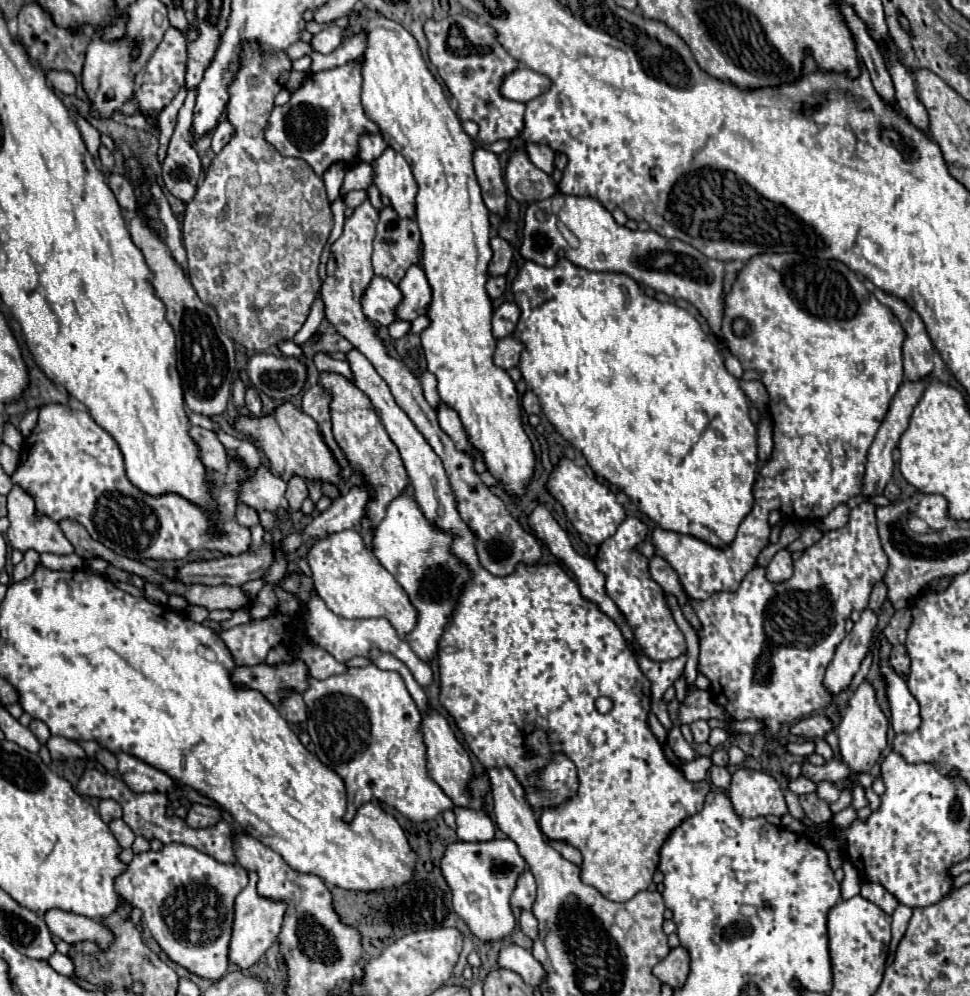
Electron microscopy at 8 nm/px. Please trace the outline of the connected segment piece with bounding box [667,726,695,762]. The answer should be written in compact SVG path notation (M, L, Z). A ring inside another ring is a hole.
M673 726L673 728L669 730L669 734L667 734L667 742L669 742L669 746L673 748L673 752L675 752L681 760L691 762L691 760L695 758L695 752L693 752L691 744L687 744L687 740L683 738L679 726Z

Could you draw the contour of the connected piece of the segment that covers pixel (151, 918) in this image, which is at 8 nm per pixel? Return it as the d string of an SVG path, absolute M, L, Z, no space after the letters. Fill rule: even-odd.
M167 844L159 852L137 854L127 870L115 878L115 890L143 912L143 926L151 930L167 956L209 980L219 980L227 972L233 902L245 886L245 868L217 862L209 854L183 844Z

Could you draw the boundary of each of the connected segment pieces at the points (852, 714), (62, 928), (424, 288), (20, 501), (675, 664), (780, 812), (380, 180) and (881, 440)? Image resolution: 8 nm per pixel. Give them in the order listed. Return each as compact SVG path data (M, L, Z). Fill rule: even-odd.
M867 680L849 698L843 718L837 726L837 736L839 736L841 760L849 766L853 776L867 774L873 768L873 764L879 760L883 748L887 746L887 718L881 712L877 698L875 698L875 690L871 688L871 684Z
M53 908L43 914L43 920L47 922L47 928L53 936L59 936L69 944L81 940L97 940L99 946L111 944L111 932L103 930L103 926L93 918Z
M413 264L407 270L403 280L399 282L399 290L403 298L395 310L395 320L411 322L417 316L425 314L427 302L431 302L431 286L427 286L427 278L419 264Z
M13 484L11 492L7 494L7 510L9 510L7 518L9 518L9 522L11 522L11 526L9 526L9 530L7 530L7 538L9 538L9 544L11 544L13 548L17 548L17 550L21 550L21 552L33 548L33 550L37 550L37 552L73 554L73 546L71 546L71 542L65 538L65 534L59 530L59 524L53 522L49 516L37 516L37 514L35 514L35 500L33 500L33 496L31 496L25 488Z
M633 652L633 656L635 656L637 664L641 666L643 674L651 682L651 710L659 718L659 722L665 726L665 730L669 730L671 720L667 714L667 702L663 700L663 692L679 678L681 670L685 668L687 655L682 654L679 658L667 660L667 662L655 662L655 660L649 660L647 656L635 654L635 652Z
M739 768L729 786L729 798L739 816L785 816L787 804L779 782L757 770Z
M393 148L373 160L373 182L383 196L387 196L401 218L415 218L417 186L405 158Z
M931 374L925 376L925 378L921 378L921 380L917 380L917 382L905 380L905 382L899 386L899 390L895 392L895 396L893 396L893 400L891 400L891 406L889 406L885 418L883 418L883 424L881 424L881 428L879 428L879 432L877 432L877 436L875 436L875 440L873 440L873 444L871 444L871 448L869 448L863 494L881 494L883 488L887 486L887 482L891 480L891 474L893 474L893 450L897 448L901 434L907 430L911 412L913 412L915 404L919 402L919 398L921 398L925 386L929 384L929 380L931 380Z

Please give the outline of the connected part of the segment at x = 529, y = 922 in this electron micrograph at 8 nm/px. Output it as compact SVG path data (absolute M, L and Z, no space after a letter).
M521 912L519 926L521 926L521 930L523 930L525 936L529 936L531 940L537 938L537 922L535 922L535 916L531 912Z

